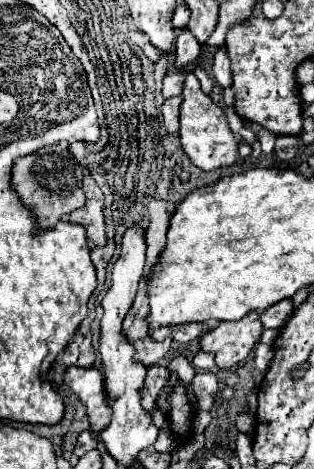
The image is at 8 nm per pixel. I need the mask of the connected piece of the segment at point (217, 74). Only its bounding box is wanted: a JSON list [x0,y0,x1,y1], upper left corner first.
[212,48,232,88]

